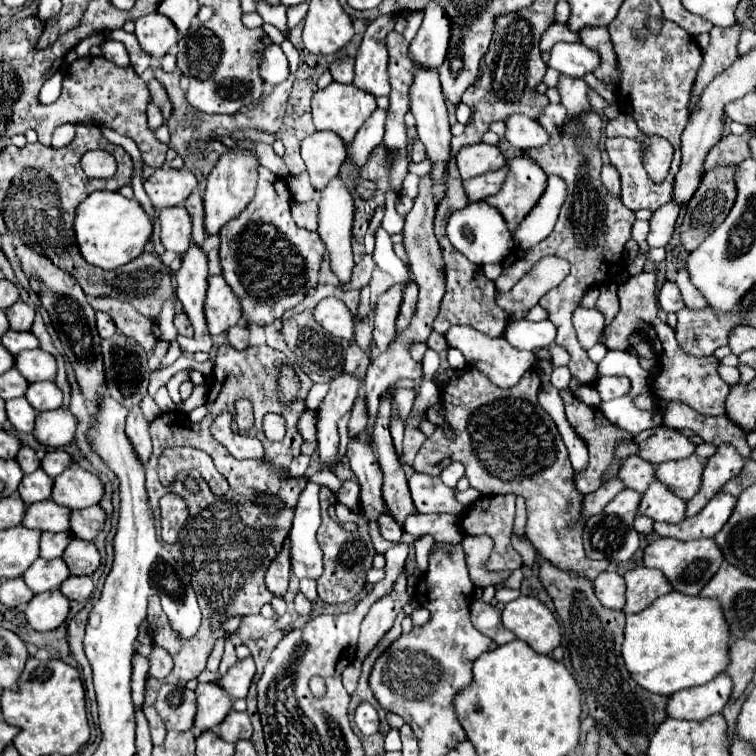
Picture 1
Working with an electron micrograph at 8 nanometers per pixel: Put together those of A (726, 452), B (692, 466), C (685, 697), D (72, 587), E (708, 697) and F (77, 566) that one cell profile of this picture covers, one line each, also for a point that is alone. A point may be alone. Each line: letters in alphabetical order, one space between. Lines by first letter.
A
B
C E
D
F

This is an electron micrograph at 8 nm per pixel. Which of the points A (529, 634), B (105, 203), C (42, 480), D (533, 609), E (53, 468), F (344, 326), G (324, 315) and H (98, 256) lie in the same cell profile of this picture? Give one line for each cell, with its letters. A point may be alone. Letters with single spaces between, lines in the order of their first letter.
A D
B H
C
E
F G

